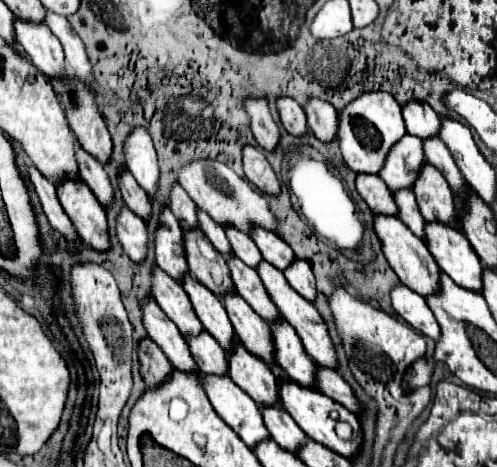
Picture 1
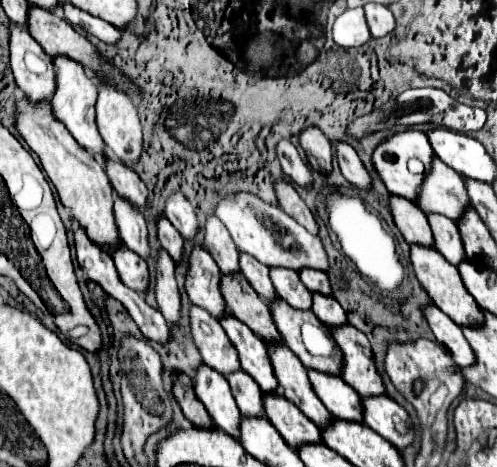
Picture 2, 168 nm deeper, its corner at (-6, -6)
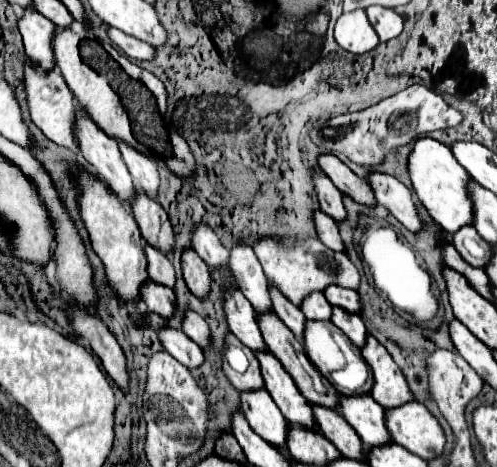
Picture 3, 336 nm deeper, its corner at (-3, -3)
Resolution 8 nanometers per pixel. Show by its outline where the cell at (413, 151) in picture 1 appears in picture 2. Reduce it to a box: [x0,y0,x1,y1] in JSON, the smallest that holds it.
[414,155,470,221]

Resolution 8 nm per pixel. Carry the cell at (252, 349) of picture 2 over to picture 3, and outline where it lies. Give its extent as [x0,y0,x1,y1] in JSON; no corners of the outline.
[255,352,319,432]

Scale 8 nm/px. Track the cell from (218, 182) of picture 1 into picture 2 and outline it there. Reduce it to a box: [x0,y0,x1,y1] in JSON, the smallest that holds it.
[214,193,328,271]

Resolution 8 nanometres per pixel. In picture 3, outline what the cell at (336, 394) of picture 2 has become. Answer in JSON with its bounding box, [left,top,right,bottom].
[339,396,391,448]

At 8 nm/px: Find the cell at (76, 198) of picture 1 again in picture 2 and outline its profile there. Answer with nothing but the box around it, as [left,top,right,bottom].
[108,243,148,291]

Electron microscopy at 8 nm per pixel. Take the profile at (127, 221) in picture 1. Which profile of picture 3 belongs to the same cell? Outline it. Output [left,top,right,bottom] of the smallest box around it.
[183,312,213,348]

